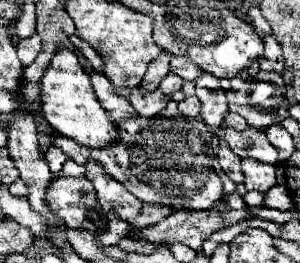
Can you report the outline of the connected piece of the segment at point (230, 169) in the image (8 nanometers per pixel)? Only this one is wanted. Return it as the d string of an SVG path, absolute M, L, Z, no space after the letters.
M220 141L218 161L220 161L222 171L224 171L234 183L242 183L242 181L244 181L244 175L242 175L242 171L240 171L240 157L234 155L234 153L228 149L228 143L226 143L226 141Z

